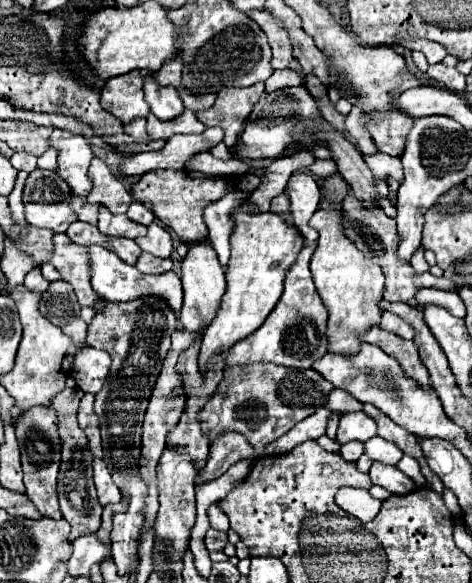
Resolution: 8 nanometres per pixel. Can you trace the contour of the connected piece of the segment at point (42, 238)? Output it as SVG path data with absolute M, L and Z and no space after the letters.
M48 228L26 230L22 232L22 240L18 240L18 246L28 256L34 256L34 266L42 266L50 260L50 252L54 252L52 236L54 232L50 232Z

